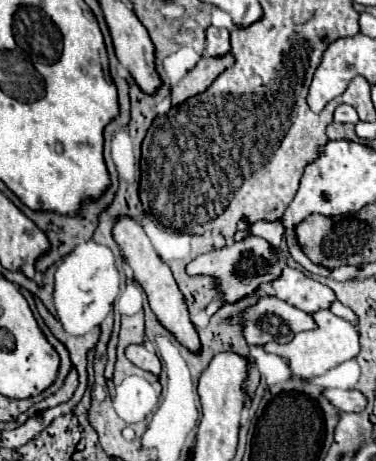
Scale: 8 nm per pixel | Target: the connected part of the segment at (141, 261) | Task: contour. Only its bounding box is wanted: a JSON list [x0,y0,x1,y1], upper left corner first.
[113,217,199,355]

